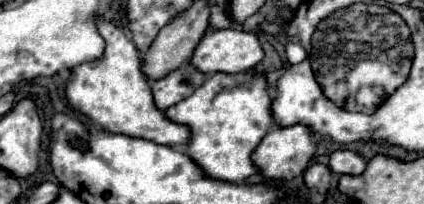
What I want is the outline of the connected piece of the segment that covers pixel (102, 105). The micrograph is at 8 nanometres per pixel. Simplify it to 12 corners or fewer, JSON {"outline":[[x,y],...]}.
{"outline":[[131,39],[71,69],[69,105],[109,133],[169,147],[187,127],[155,107]]}

